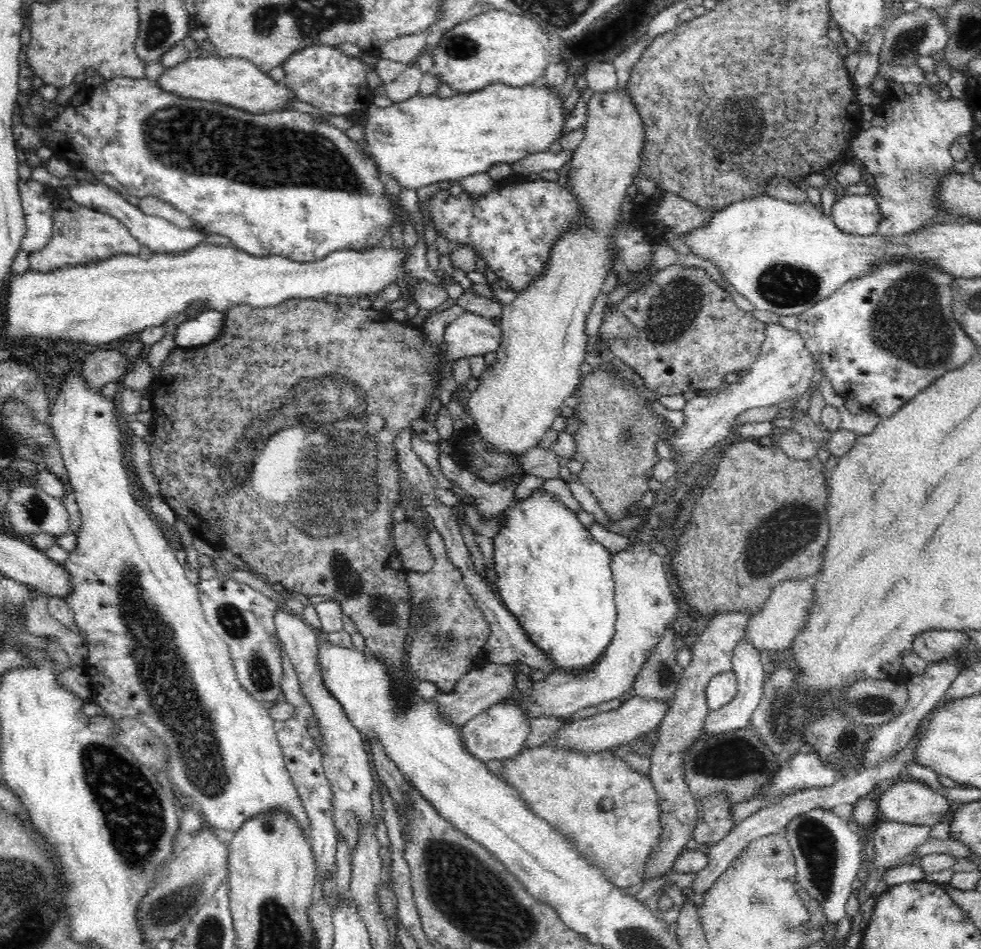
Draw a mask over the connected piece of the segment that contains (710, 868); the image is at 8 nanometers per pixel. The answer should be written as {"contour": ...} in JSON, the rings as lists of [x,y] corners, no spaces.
{"contour":[[[913,737],[910,742],[892,758],[879,762],[872,768],[860,769],[856,774],[850,777],[838,779],[832,785],[826,785],[818,788],[798,790],[798,792],[784,797],[779,803],[764,807],[759,811],[751,814],[749,817],[742,820],[734,829],[726,836],[720,839],[713,847],[710,848],[707,865],[695,873],[693,881],[687,891],[689,894],[705,894],[705,892],[726,872],[729,864],[746,848],[750,842],[759,839],[764,835],[778,834],[782,832],[789,823],[797,817],[802,817],[814,808],[832,809],[840,804],[854,805],[860,798],[864,798],[880,780],[897,780],[899,777],[905,776],[905,768],[908,764],[916,764],[916,737]]]}

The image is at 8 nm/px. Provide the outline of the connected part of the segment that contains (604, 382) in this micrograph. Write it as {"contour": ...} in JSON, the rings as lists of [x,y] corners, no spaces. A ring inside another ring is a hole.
{"contour":[[[596,367],[585,376],[571,402],[575,407],[580,428],[573,437],[576,448],[573,458],[582,463],[579,481],[598,500],[611,522],[620,522],[633,516],[630,506],[638,504],[650,489],[648,480],[653,478],[654,466],[659,461],[656,442],[666,441],[675,431],[668,419],[652,411],[636,387],[626,387],[616,375]]]}

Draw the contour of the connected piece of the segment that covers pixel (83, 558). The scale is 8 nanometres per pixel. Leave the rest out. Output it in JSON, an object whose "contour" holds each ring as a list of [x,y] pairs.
{"contour":[[[80,370],[64,376],[61,384],[48,424],[53,430],[57,446],[61,451],[61,457],[81,514],[81,527],[77,534],[78,546],[70,553],[70,557],[64,564],[71,573],[73,583],[73,592],[66,596],[65,601],[74,612],[75,629],[77,631],[82,630],[86,634],[85,647],[88,649],[88,656],[85,665],[88,668],[87,673],[92,684],[91,693],[94,696],[94,701],[101,706],[103,714],[106,714],[108,719],[132,717],[132,719],[138,719],[148,725],[148,728],[156,732],[156,735],[160,735],[160,739],[168,745],[167,778],[176,784],[177,788],[181,789],[182,794],[192,796],[194,805],[201,811],[207,827],[213,830],[222,829],[235,834],[240,831],[240,828],[243,828],[244,822],[250,820],[252,816],[258,816],[258,814],[264,814],[264,812],[270,812],[270,810],[285,810],[300,825],[305,838],[311,840],[310,817],[308,817],[296,785],[290,777],[288,769],[286,769],[284,755],[275,729],[275,720],[269,715],[269,709],[262,707],[260,702],[256,701],[239,684],[229,646],[208,625],[197,586],[188,581],[186,568],[176,559],[176,551],[170,548],[170,544],[159,528],[160,522],[152,515],[152,512],[148,511],[147,505],[138,504],[136,498],[132,495],[138,485],[138,480],[135,478],[136,483],[132,482],[134,481],[132,471],[124,467],[120,427],[117,421],[120,408],[116,398],[106,399],[100,393],[101,390],[92,390],[85,383]]]}

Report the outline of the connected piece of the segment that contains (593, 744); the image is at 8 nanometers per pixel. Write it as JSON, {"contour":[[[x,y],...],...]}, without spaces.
{"contour":[[[638,696],[625,700],[620,707],[607,712],[596,713],[591,717],[565,722],[559,728],[557,737],[551,740],[551,745],[576,752],[610,751],[616,746],[626,746],[636,738],[651,739],[659,728],[660,722],[670,708],[670,702],[658,699],[644,699]]]}

